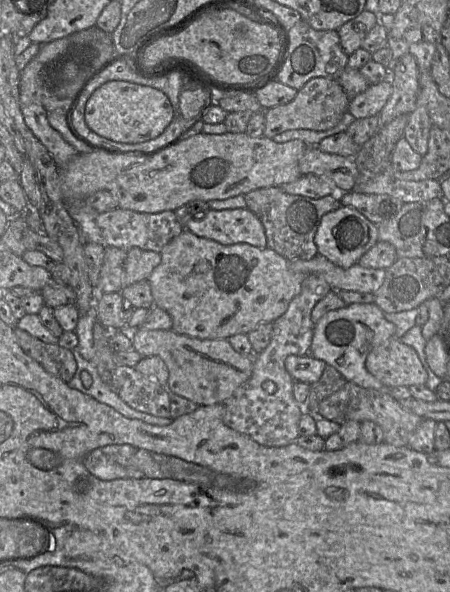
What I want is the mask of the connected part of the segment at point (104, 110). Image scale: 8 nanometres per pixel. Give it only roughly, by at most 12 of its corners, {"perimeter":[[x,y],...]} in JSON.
{"perimeter":[[127,81],[99,87],[85,107],[96,134],[137,144],[173,119],[165,93]]}

